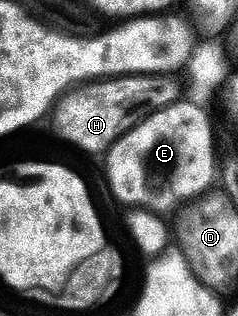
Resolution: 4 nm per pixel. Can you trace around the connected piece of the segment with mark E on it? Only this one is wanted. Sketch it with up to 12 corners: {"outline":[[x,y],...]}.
{"outline":[[178,101],[104,160],[126,208],[169,217],[219,179],[213,119]]}

